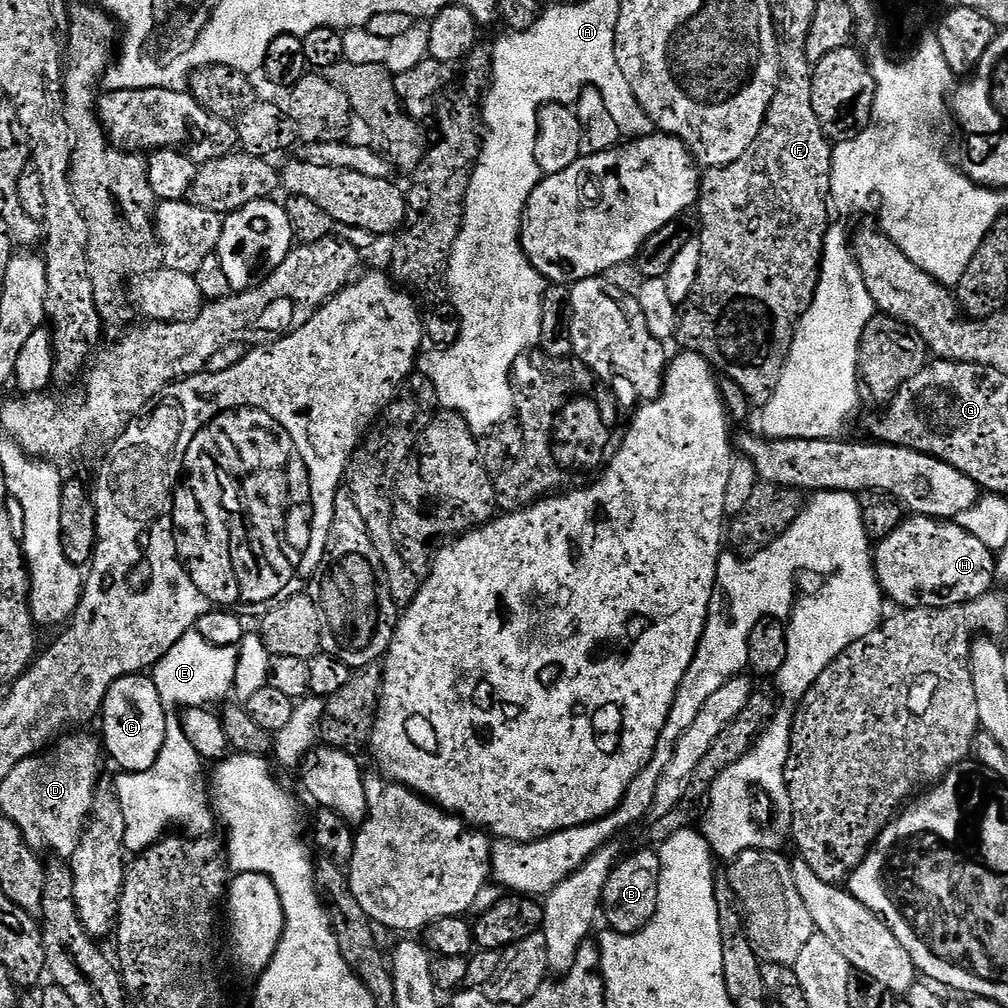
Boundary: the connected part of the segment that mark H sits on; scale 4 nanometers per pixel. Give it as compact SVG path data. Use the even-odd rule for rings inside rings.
M912 514L875 545L876 579L883 595L901 609L949 608L993 591L996 560L992 552L958 523Z

